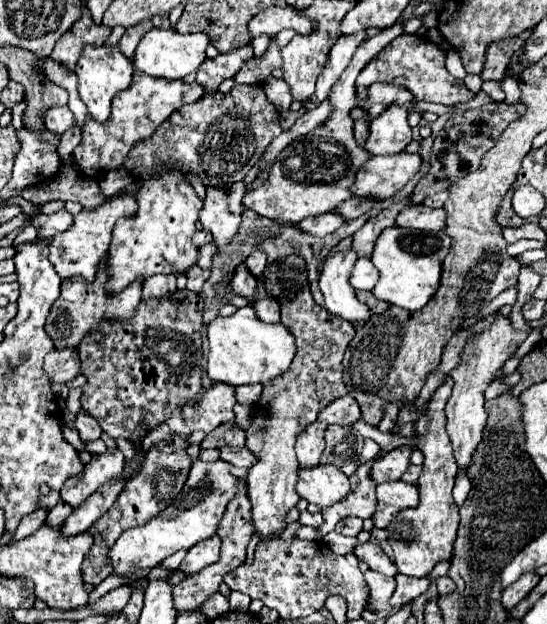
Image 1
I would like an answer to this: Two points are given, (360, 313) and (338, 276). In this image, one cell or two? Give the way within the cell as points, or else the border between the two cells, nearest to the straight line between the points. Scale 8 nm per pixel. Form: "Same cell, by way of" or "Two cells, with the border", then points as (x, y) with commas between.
Same cell, by way of (344, 295)

